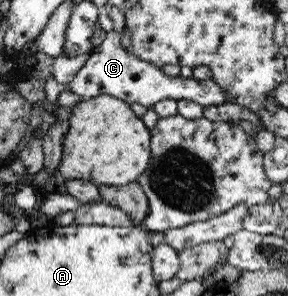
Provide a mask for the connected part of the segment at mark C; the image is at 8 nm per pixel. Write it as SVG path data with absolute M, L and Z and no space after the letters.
M115 30L106 33L106 39L93 48L89 58L78 70L73 80L66 84L58 83L54 77L48 77L44 88L49 102L56 103L56 99L63 96L67 90L81 96L82 100L100 95L113 96L128 104L142 104L147 108L153 107L161 100L189 100L196 104L210 106L224 102L224 91L212 79L198 80L191 77L169 76L152 63L142 61L134 54L132 48L124 48L121 44L120 33Z

